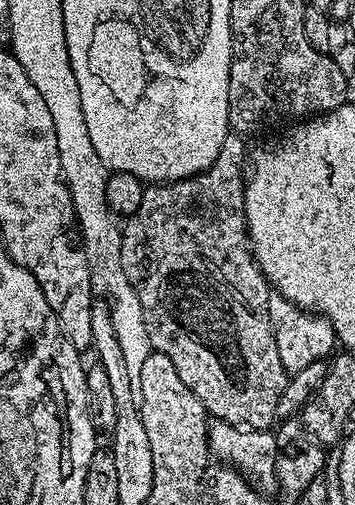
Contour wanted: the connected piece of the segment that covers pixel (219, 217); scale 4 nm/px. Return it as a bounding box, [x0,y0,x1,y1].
[121,135,289,429]

